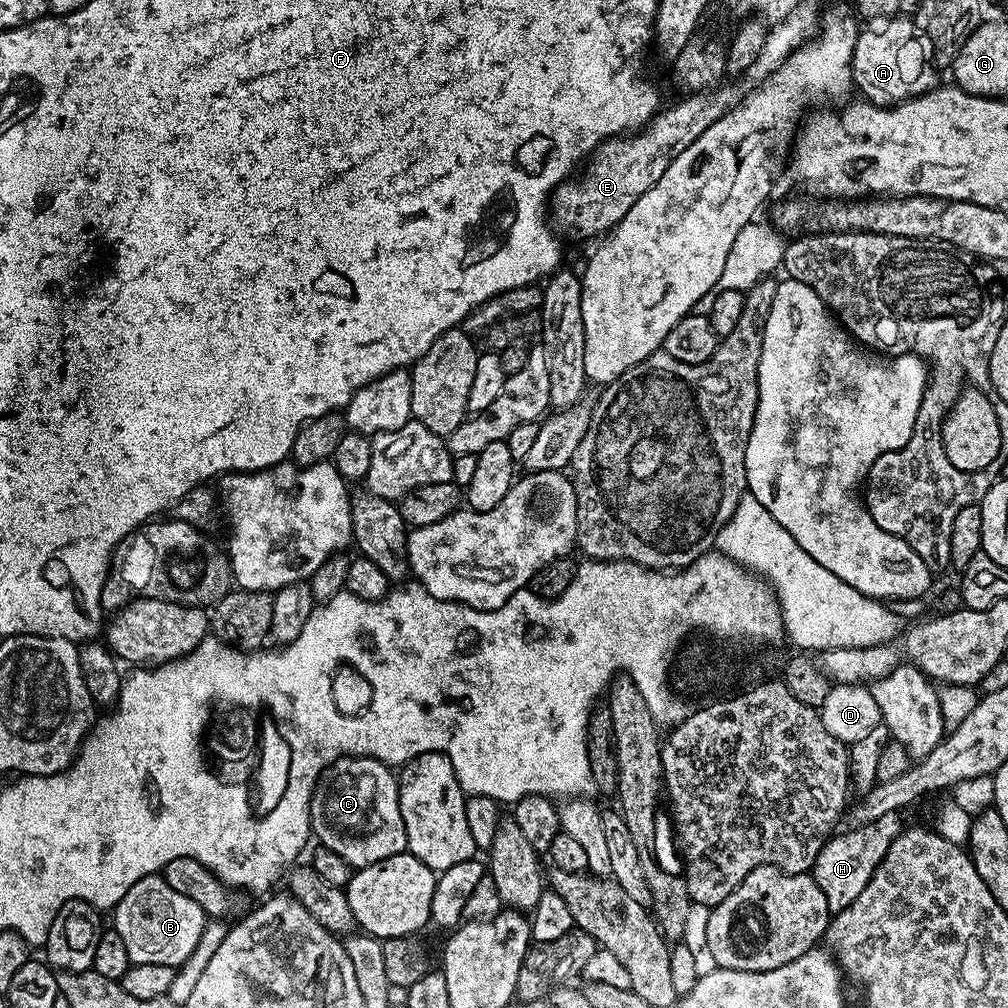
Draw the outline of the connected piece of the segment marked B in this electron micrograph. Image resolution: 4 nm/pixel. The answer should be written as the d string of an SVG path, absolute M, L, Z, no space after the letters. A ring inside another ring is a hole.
M163 875L139 879L115 908L113 931L122 937L132 964L170 965L178 968L188 960L208 925L208 917L194 900L168 885Z

